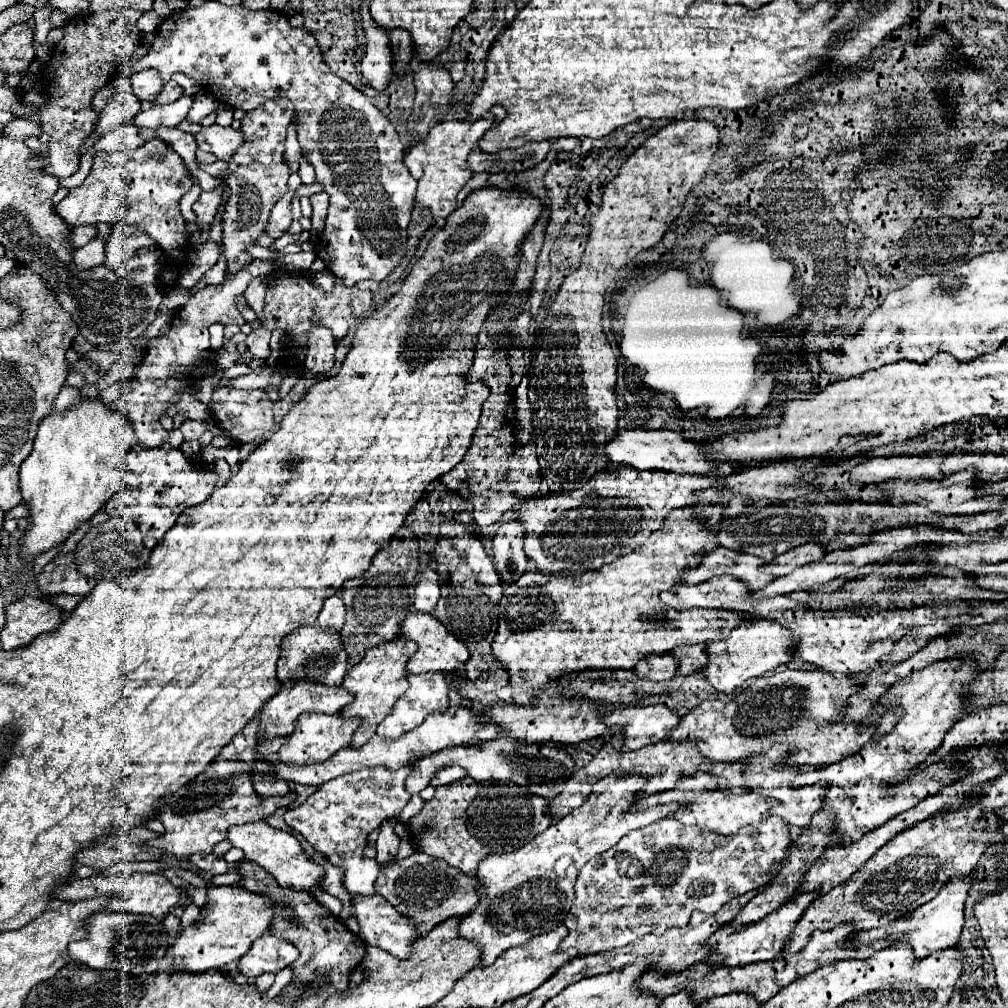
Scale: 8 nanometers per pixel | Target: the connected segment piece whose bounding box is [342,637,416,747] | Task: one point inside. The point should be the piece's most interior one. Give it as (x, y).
(379, 680)

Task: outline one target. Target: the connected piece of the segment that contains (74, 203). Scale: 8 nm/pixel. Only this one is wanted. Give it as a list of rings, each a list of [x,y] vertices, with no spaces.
[[[152,139],[130,153],[98,153],[86,181],[70,189],[68,197],[56,205],[56,213],[72,227],[96,225],[102,221],[110,225],[118,221],[134,223],[140,231],[146,231],[172,261],[182,261],[184,219],[180,215],[180,199],[190,187],[192,179],[186,175],[180,155],[164,141]]]

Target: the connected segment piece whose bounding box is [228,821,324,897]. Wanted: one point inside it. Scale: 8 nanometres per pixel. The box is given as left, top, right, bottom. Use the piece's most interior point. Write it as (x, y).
(279, 852)

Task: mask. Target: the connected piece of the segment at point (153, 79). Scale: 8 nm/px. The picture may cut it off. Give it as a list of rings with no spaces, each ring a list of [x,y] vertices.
[[[144,69],[132,75],[132,89],[134,89],[134,95],[142,101],[142,109],[146,109],[156,99],[162,85],[164,83],[156,73],[156,69]]]

